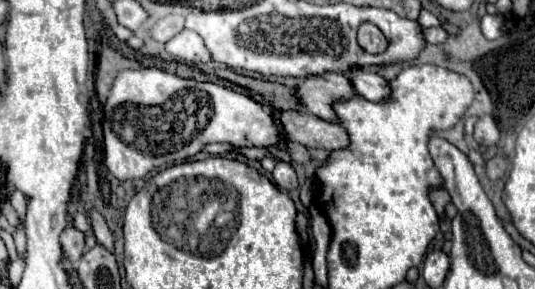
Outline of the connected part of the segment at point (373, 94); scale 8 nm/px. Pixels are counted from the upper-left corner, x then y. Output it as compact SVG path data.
M352 67L352 77L350 77L350 83L352 87L356 89L358 95L366 97L368 101L382 101L382 97L386 99L388 93L390 93L390 87L388 87L388 81L380 75L376 75L374 71L366 71L366 69L360 69L360 67Z

